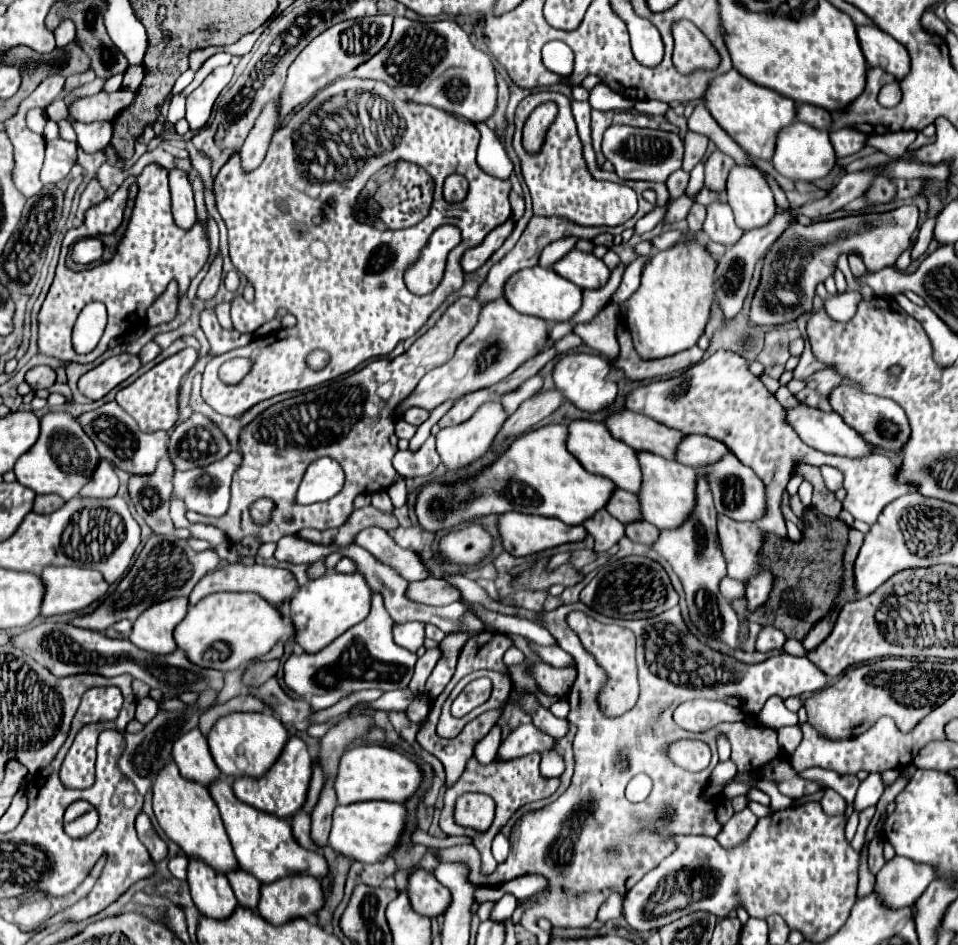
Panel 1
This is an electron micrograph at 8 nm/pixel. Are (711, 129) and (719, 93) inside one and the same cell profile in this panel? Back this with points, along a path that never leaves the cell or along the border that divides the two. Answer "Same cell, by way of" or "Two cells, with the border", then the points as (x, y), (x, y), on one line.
Two cells, with the border (701, 101), (705, 104), (707, 111), (713, 116), (713, 119), (721, 126), (721, 129), (726, 131), (731, 136), (731, 139), (745, 151)

